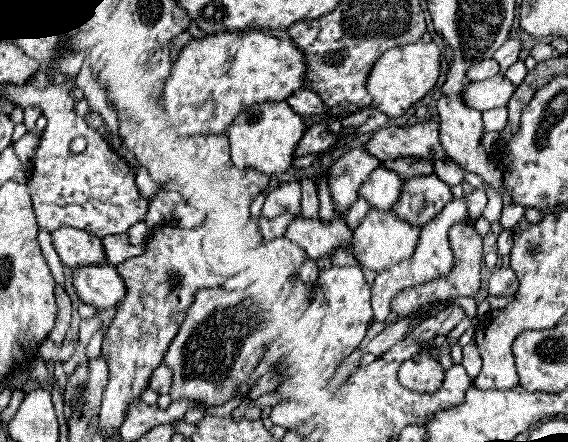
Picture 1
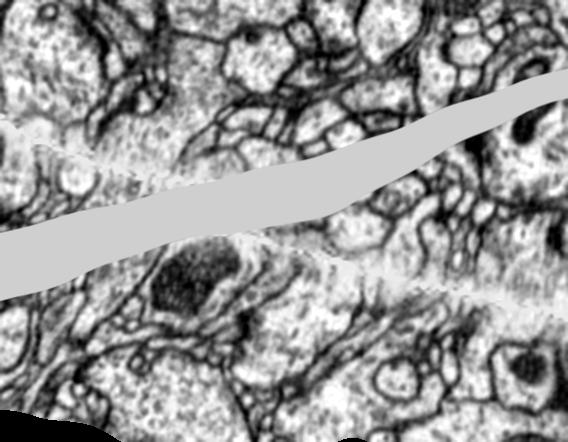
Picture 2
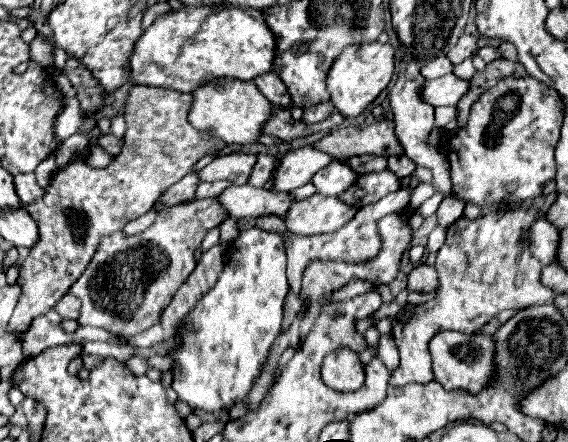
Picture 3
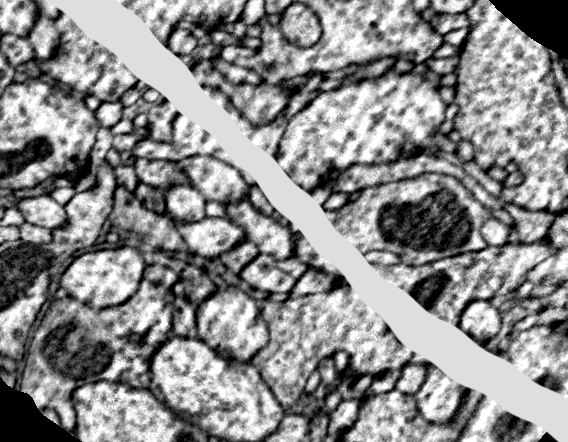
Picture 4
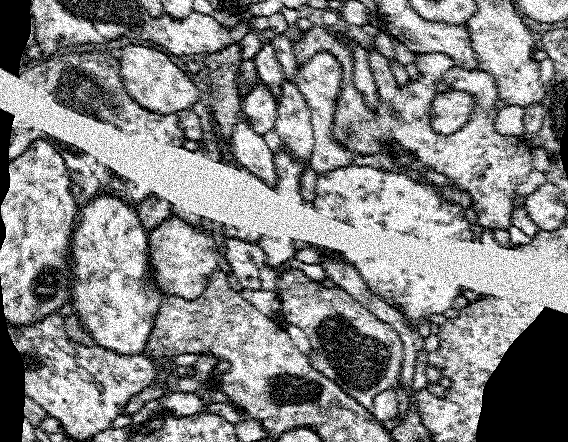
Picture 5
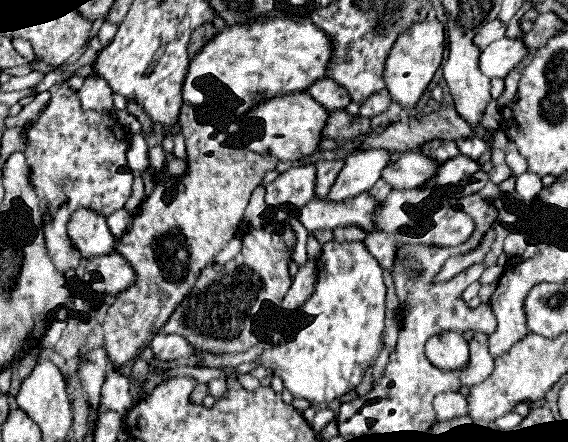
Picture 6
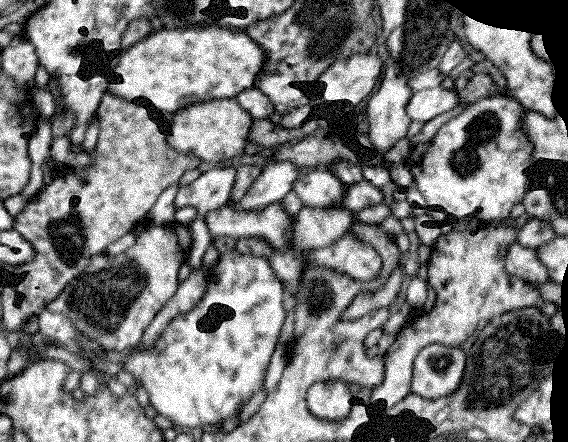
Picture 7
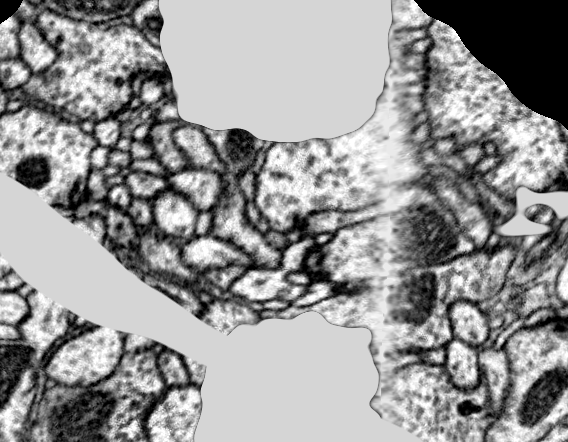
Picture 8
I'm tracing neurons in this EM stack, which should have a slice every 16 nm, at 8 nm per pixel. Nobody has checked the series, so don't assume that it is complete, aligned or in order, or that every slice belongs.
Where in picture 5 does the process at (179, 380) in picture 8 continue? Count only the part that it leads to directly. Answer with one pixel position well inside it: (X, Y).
(161, 205)

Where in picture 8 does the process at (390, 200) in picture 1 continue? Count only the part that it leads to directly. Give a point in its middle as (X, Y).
(173, 217)

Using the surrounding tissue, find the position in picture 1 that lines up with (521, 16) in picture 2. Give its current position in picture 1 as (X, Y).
(539, 50)

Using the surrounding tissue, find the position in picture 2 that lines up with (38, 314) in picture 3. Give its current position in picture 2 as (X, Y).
(101, 317)

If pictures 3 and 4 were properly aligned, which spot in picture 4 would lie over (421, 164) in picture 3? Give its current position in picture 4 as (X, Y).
(110, 168)

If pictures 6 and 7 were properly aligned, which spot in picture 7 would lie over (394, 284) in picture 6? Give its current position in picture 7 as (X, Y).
(296, 313)

